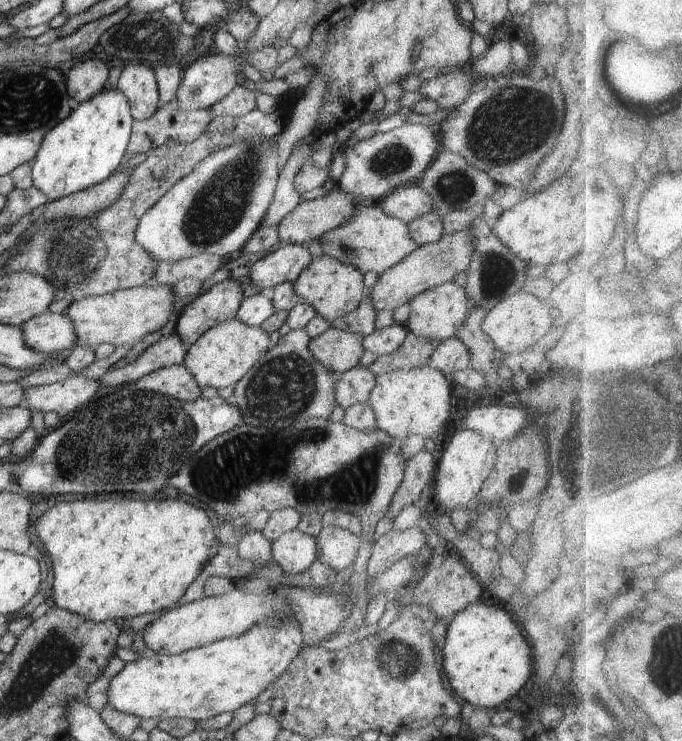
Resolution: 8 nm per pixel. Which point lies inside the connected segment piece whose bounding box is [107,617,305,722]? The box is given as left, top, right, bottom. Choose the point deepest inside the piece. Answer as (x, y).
(221, 677)

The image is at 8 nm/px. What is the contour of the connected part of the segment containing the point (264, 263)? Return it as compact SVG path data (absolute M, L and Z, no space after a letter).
M280 244L254 262L248 278L252 278L262 292L271 291L286 282L293 284L312 260L308 244Z

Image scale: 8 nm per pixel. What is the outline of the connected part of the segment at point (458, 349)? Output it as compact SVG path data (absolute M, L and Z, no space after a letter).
M450 338L450 340L439 342L438 346L434 348L427 367L440 370L442 374L450 377L454 372L468 369L471 359L472 354L470 354L466 344L458 338Z

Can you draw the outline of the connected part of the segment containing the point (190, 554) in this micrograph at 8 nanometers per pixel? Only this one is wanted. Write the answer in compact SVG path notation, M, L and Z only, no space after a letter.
M162 498L162 500L74 500L74 502L59 502L48 510L36 523L38 539L46 548L46 554L52 558L54 568L54 582L51 589L54 590L52 600L57 608L81 615L93 622L105 622L106 620L122 620L141 616L142 614L161 612L179 605L179 601L186 590L194 583L197 574L207 566L207 563L218 554L221 543L216 539L215 529L206 512L194 504L188 504L184 500L174 498Z

